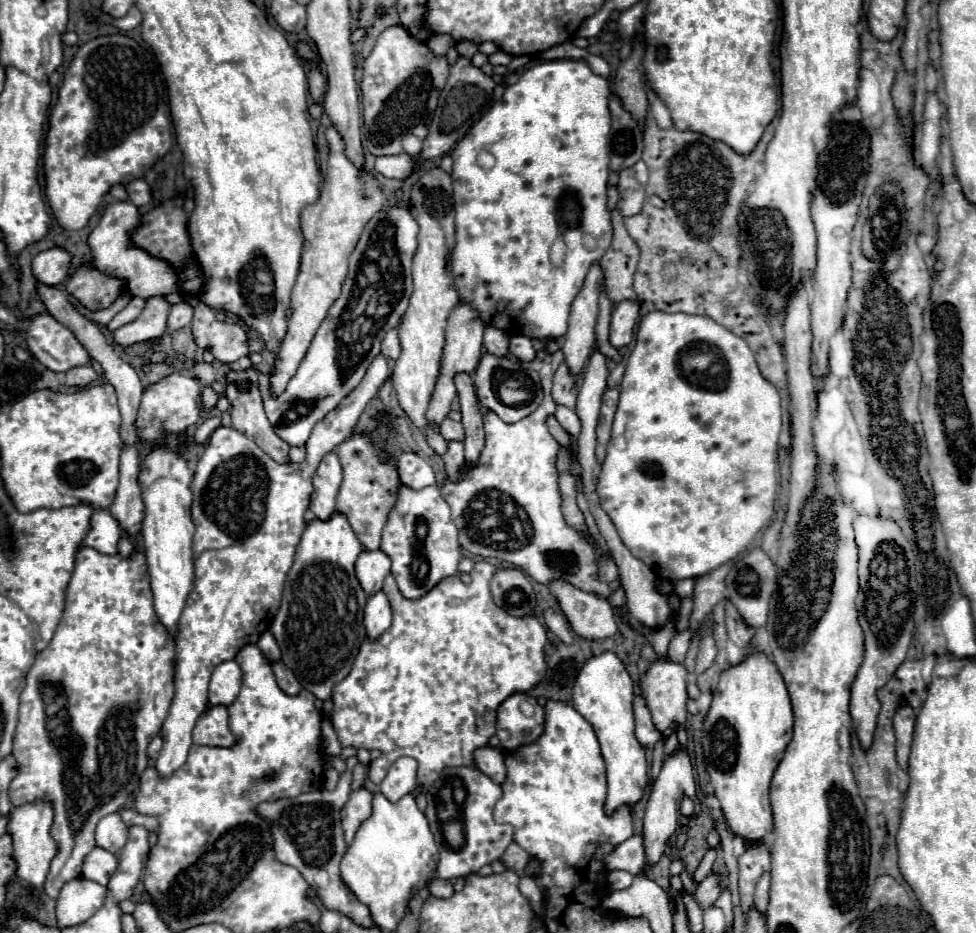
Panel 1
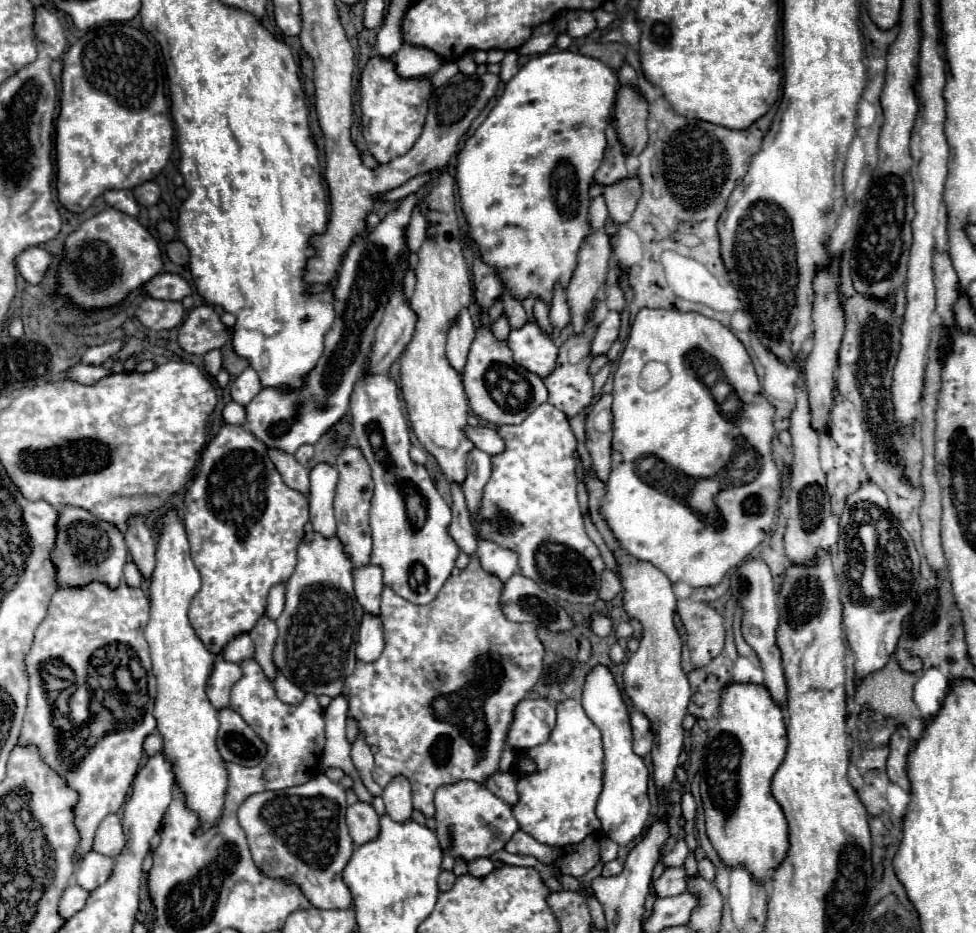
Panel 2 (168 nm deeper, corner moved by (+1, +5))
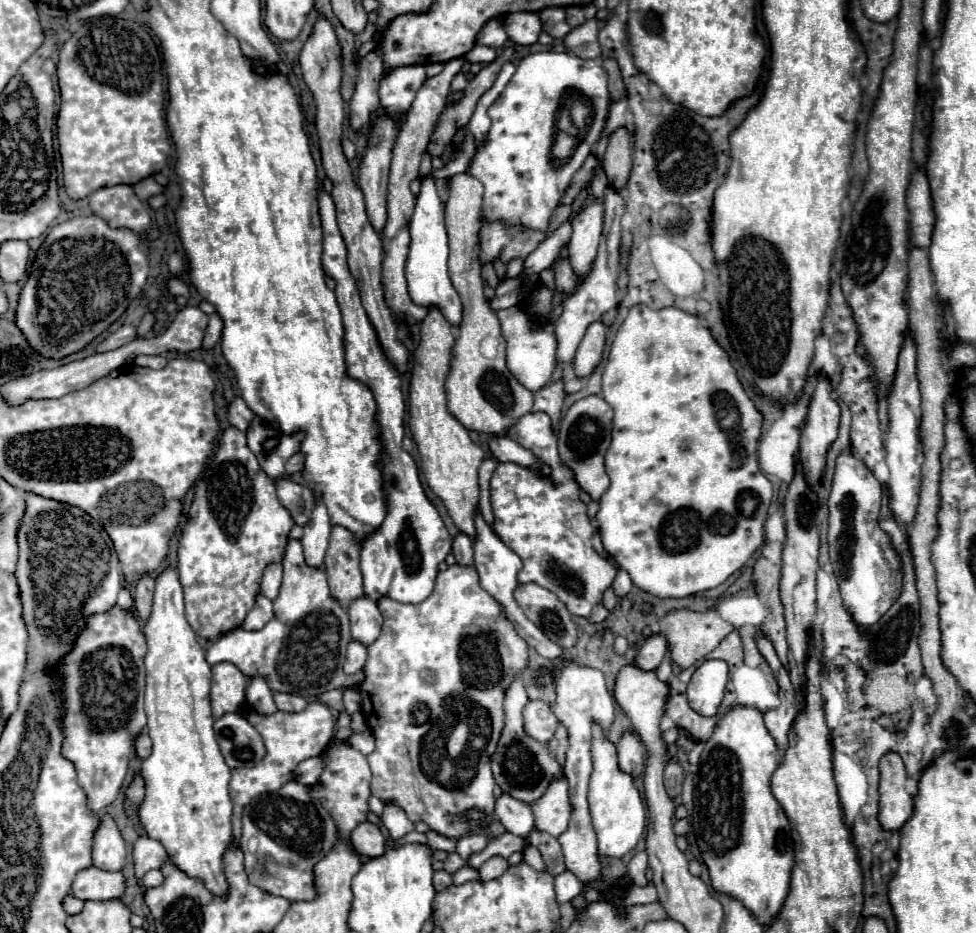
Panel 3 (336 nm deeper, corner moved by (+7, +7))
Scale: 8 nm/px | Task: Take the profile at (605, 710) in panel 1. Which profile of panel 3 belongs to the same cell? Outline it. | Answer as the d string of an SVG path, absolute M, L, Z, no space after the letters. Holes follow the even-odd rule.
M593 727L593 775L589 781L589 813L597 833L599 853L605 857L621 857L629 853L645 829L645 803L629 773L621 771L617 763L617 747L607 737L607 731Z

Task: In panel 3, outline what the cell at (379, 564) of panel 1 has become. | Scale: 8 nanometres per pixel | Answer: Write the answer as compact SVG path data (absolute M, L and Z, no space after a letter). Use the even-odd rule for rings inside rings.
M367 595L353 599L349 605L349 619L351 619L351 637L361 641L363 645L371 645L381 631L383 617L377 609L377 603Z

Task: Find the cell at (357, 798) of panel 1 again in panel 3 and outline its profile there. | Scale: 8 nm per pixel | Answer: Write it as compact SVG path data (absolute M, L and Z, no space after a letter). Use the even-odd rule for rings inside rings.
M363 821L351 831L351 843L365 857L379 857L385 847L385 837L375 823Z

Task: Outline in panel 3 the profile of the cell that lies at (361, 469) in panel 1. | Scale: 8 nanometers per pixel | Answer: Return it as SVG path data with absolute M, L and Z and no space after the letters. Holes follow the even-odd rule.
M333 527L331 537L329 537L329 549L325 555L325 569L329 575L329 587L333 597L341 601L341 605L349 605L355 597L363 595L363 581L361 581L361 569L359 569L359 545L345 527Z

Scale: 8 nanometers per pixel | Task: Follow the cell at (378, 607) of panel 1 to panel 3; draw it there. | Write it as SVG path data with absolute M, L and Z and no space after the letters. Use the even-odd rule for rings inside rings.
M351 639L349 649L347 649L347 657L345 657L345 673L357 673L363 669L367 661L367 647L363 643L357 643L355 639Z

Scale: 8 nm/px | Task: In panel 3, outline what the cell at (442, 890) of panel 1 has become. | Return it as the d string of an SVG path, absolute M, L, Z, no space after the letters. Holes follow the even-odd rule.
M435 871L435 875L433 875L433 887L435 887L435 891L443 891L449 885L451 885L451 875L447 871Z

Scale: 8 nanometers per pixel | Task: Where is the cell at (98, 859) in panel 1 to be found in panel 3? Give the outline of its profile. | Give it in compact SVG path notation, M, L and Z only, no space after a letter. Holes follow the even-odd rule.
M87 867L79 871L73 881L73 895L79 899L111 899L121 897L125 891L125 877L119 871L101 871Z

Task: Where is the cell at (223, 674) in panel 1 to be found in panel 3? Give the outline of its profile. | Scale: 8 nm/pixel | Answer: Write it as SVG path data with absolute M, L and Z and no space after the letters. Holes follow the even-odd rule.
M217 663L211 667L213 679L211 679L211 709L213 717L219 719L225 713L239 711L245 703L245 675L233 665L233 663Z

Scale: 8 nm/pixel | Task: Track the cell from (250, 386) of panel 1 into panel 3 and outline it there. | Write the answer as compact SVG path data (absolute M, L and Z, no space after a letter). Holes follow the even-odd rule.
M281 477L275 481L277 485L277 497L281 499L281 503L291 511L293 519L297 525L305 525L311 517L311 509L313 509L313 491L307 485L295 483L289 477Z

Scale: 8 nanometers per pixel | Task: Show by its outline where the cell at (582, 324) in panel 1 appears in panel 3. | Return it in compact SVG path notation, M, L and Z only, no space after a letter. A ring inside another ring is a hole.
M593 201L581 213L573 215L573 235L567 245L569 263L577 279L585 279L591 273L593 261L597 257L597 247L603 231L603 205Z

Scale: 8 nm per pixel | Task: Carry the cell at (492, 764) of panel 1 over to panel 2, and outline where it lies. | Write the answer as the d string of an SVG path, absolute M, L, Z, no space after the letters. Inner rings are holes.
M495 773L493 777L487 779L487 789L497 795L499 799L503 799L509 807L517 805L519 801L519 793L517 793L517 783L515 783L515 777L511 773Z

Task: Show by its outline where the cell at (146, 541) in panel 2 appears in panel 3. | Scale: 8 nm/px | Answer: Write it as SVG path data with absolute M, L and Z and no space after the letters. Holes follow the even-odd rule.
M143 573L135 583L135 609L141 619L147 619L151 613L153 587L155 587L155 581L151 573Z

